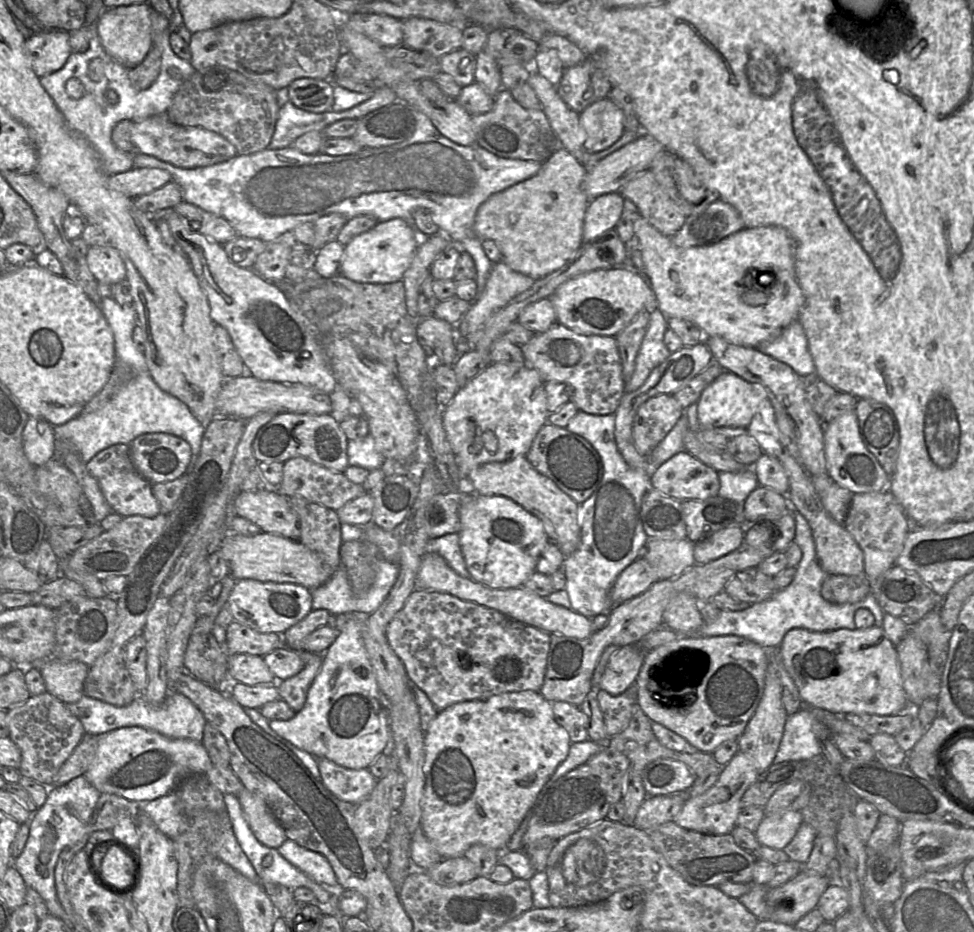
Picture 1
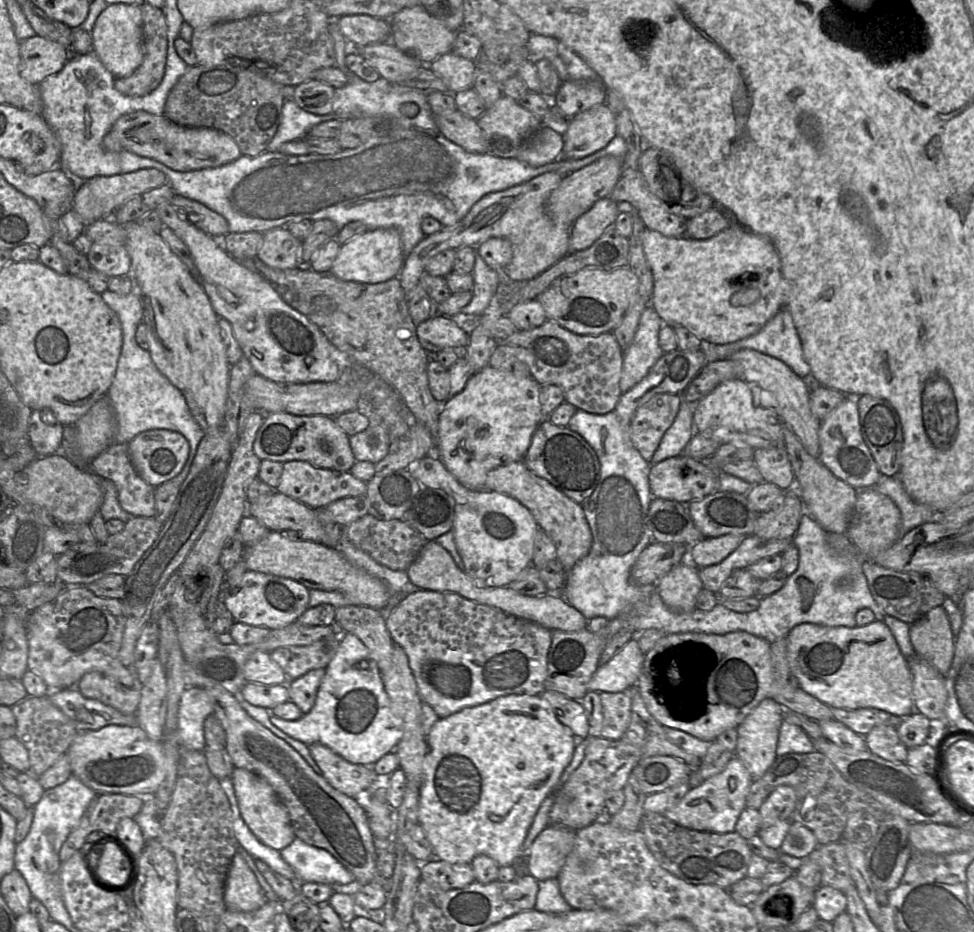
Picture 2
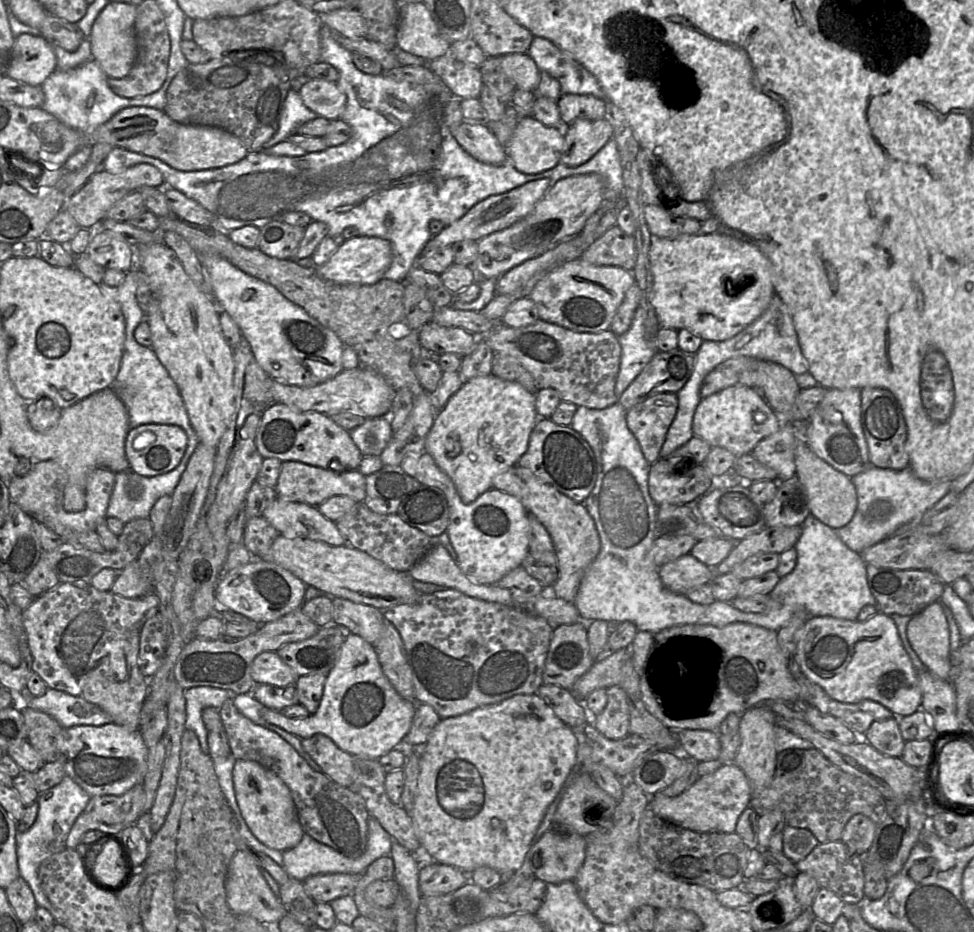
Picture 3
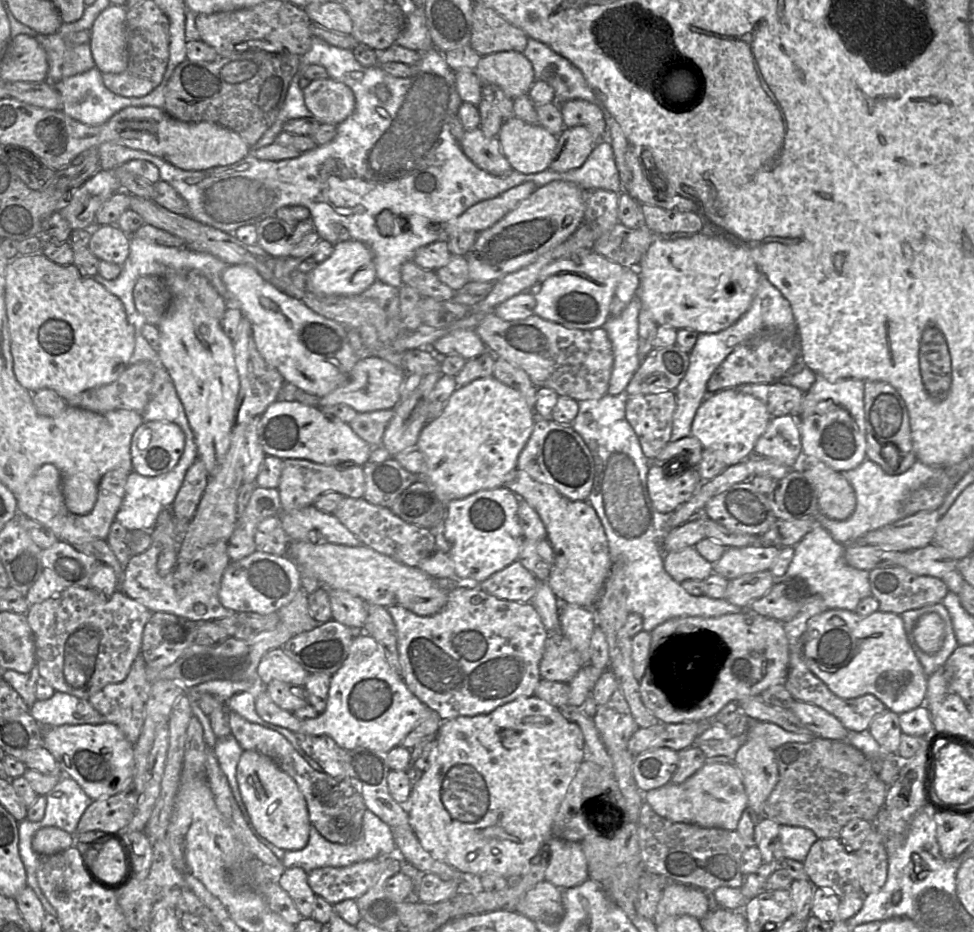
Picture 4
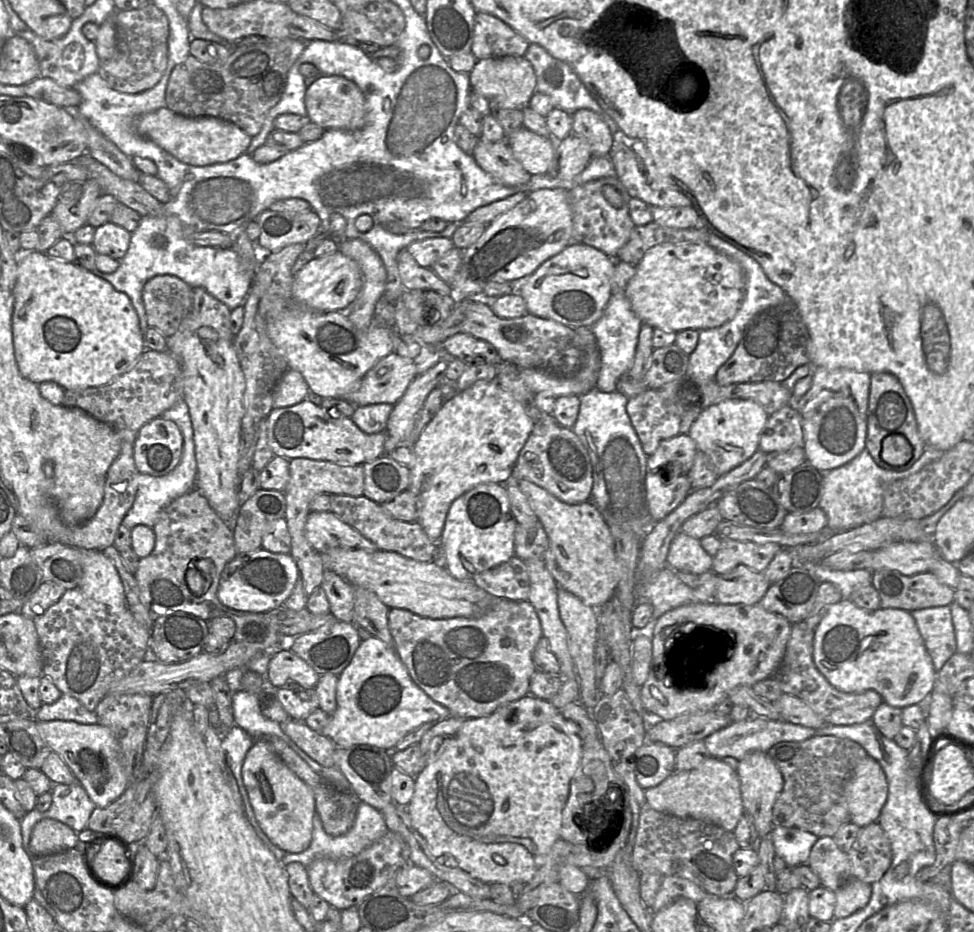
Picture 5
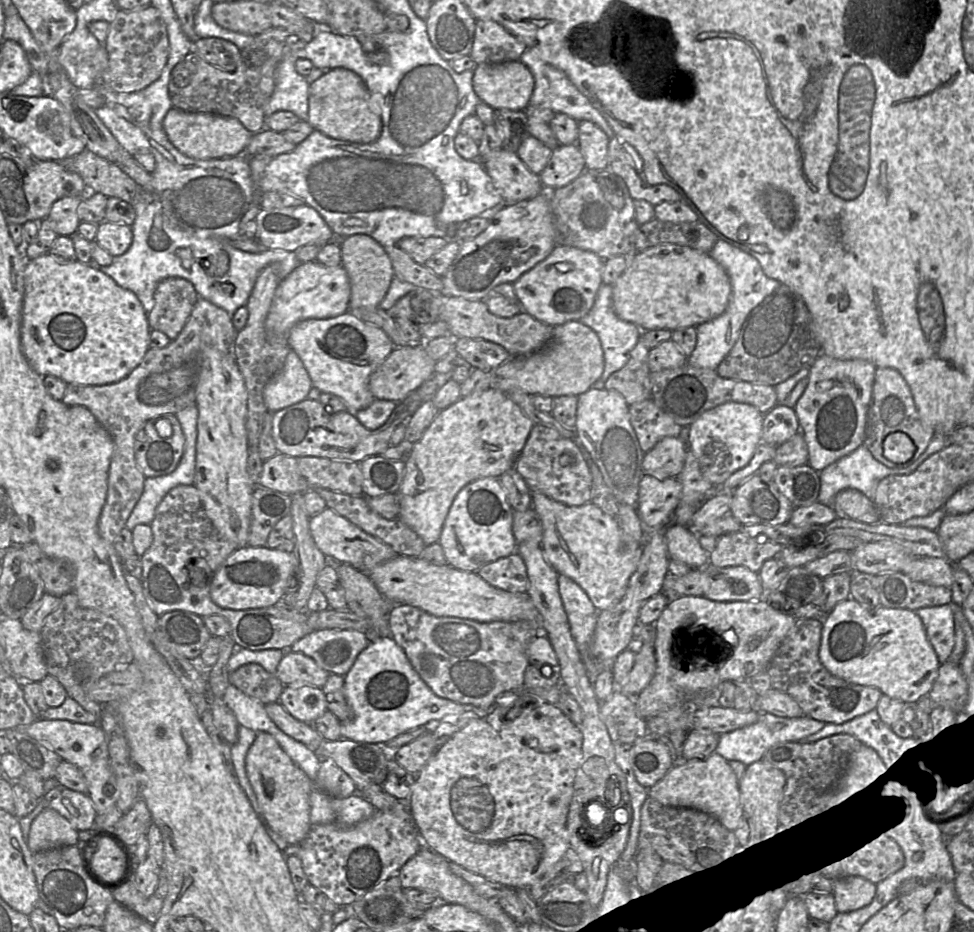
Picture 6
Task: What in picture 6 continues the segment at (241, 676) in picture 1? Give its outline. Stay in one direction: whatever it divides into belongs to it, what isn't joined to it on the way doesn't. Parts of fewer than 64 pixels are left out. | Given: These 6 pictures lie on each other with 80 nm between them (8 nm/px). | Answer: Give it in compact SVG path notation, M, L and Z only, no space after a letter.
M287 650L275 675L285 686L314 686L321 689L330 673L303 653Z

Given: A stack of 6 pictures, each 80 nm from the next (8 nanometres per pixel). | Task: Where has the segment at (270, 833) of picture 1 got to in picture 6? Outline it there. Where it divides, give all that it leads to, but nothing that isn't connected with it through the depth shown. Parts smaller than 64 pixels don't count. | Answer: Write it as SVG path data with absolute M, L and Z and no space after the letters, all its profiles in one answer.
M266 732L257 733L256 740L246 755L245 770L257 797L264 825L267 824L272 831L280 835L289 845L297 845L302 842L312 827L310 821L310 794L315 784L283 751L275 738Z

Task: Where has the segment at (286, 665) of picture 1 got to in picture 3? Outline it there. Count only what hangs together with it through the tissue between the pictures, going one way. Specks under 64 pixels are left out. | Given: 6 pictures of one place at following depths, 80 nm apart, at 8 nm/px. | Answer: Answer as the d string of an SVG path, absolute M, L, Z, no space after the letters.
M332 623L320 627L314 636L300 642L288 643L276 652L298 676L328 676L338 660L344 640L339 627Z

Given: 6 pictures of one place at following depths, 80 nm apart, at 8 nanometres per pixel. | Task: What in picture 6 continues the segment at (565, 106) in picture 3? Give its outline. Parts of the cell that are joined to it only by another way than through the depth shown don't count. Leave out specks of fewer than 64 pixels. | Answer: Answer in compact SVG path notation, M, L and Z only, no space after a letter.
M591 121L578 122L577 145L585 159L587 170L608 168L608 145L610 138Z

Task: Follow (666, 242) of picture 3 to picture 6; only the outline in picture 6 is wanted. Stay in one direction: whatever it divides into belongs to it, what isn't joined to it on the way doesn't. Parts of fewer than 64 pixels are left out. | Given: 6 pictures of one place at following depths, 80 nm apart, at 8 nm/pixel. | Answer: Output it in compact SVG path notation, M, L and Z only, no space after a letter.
M675 243L657 244L632 254L627 268L612 285L615 314L642 331L696 327L721 315L730 295L729 276L709 253Z

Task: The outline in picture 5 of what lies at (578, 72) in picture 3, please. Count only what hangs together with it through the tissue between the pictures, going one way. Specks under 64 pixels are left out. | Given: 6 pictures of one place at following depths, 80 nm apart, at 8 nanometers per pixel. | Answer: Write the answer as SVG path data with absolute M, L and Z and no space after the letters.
M529 43L524 57L531 63L535 71L536 92L548 95L554 107L560 108L571 115L579 109L589 109L602 117L604 114L603 109L567 63L553 57L542 46L536 43Z

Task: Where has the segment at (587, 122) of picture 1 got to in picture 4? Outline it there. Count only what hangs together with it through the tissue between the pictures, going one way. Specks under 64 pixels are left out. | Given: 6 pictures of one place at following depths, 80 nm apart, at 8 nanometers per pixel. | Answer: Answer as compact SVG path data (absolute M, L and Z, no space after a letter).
M584 126L564 128L558 135L558 143L550 170L567 172L581 167L599 141L600 139L594 137Z

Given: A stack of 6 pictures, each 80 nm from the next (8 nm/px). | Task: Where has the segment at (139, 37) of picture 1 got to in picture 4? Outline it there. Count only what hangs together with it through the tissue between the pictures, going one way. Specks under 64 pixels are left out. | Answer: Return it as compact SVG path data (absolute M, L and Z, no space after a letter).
M111 4L95 19L90 49L95 67L103 73L121 73L128 64L125 36L127 10Z

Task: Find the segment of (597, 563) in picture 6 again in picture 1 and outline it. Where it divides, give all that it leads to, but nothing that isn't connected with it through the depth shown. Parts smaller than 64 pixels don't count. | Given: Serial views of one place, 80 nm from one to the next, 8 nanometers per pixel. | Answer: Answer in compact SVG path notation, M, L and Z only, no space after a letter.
M519 455L503 462L485 463L474 469L469 474L468 480L473 486L474 493L486 496L499 495L507 497L536 516L542 522L549 540L558 546L565 557L578 548L581 540L581 530L578 524L578 509L580 504L573 501L550 478L539 473L526 459L526 456Z

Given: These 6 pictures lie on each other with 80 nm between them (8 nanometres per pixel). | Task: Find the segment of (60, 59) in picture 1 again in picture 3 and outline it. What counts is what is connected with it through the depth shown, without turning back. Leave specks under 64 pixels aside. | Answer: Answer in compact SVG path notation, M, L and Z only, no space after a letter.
M41 35L15 38L4 75L32 86L41 86L57 68L52 45Z

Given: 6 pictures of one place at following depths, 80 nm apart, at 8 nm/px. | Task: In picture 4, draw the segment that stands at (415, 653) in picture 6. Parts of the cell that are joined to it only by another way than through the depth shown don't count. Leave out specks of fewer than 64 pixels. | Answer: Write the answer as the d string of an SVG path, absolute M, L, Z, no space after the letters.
M472 584L467 587L457 587L449 591L447 603L434 615L419 616L402 606L390 606L386 608L396 627L401 676L408 689L424 705L435 711L442 721L454 719L459 716L487 714L518 697L535 695L535 689L541 680L539 664L544 653L545 642L549 636L549 632L545 629L539 614L530 602L522 603L501 600L481 590L478 584Z

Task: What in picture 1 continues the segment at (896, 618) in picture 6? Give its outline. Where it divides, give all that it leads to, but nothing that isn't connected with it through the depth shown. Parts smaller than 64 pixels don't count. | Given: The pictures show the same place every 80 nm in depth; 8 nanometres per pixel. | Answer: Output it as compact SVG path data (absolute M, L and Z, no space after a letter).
M882 627L838 629L813 632L803 628L789 630L781 644L780 652L786 671L798 688L803 703L835 714L897 715L906 711L909 701L903 687L901 667L895 645Z

